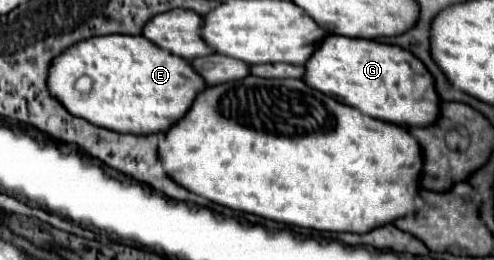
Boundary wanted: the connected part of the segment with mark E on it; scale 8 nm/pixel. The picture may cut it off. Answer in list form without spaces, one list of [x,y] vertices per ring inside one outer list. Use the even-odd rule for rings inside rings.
[[[111,34],[111,36],[95,36],[91,40],[77,42],[73,48],[67,48],[65,54],[55,58],[49,70],[49,90],[71,110],[71,114],[81,116],[95,126],[103,126],[115,132],[129,132],[129,134],[159,134],[167,132],[183,114],[187,114],[193,98],[201,90],[205,90],[205,80],[195,72],[189,60],[183,60],[153,42],[147,42],[143,36],[123,36],[123,34]],[[81,76],[89,76],[93,80],[93,88],[89,92],[75,90],[75,82]]]

